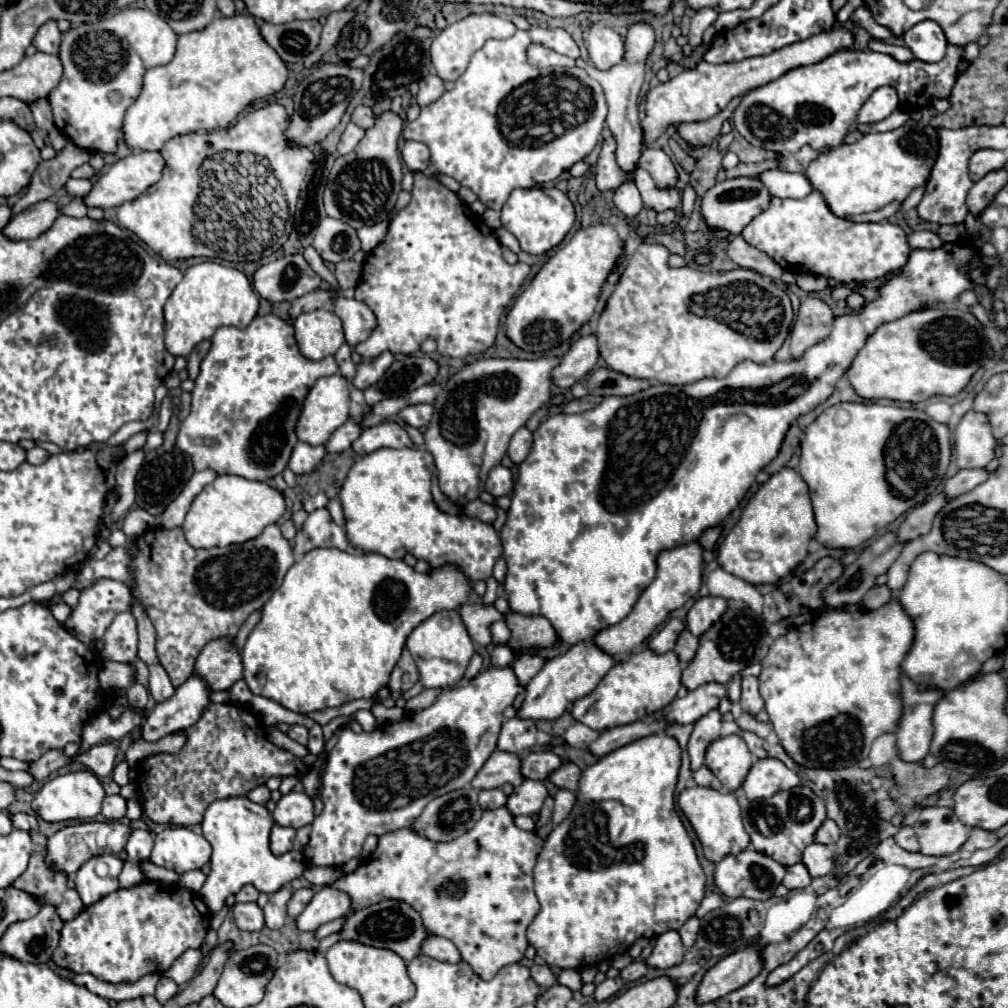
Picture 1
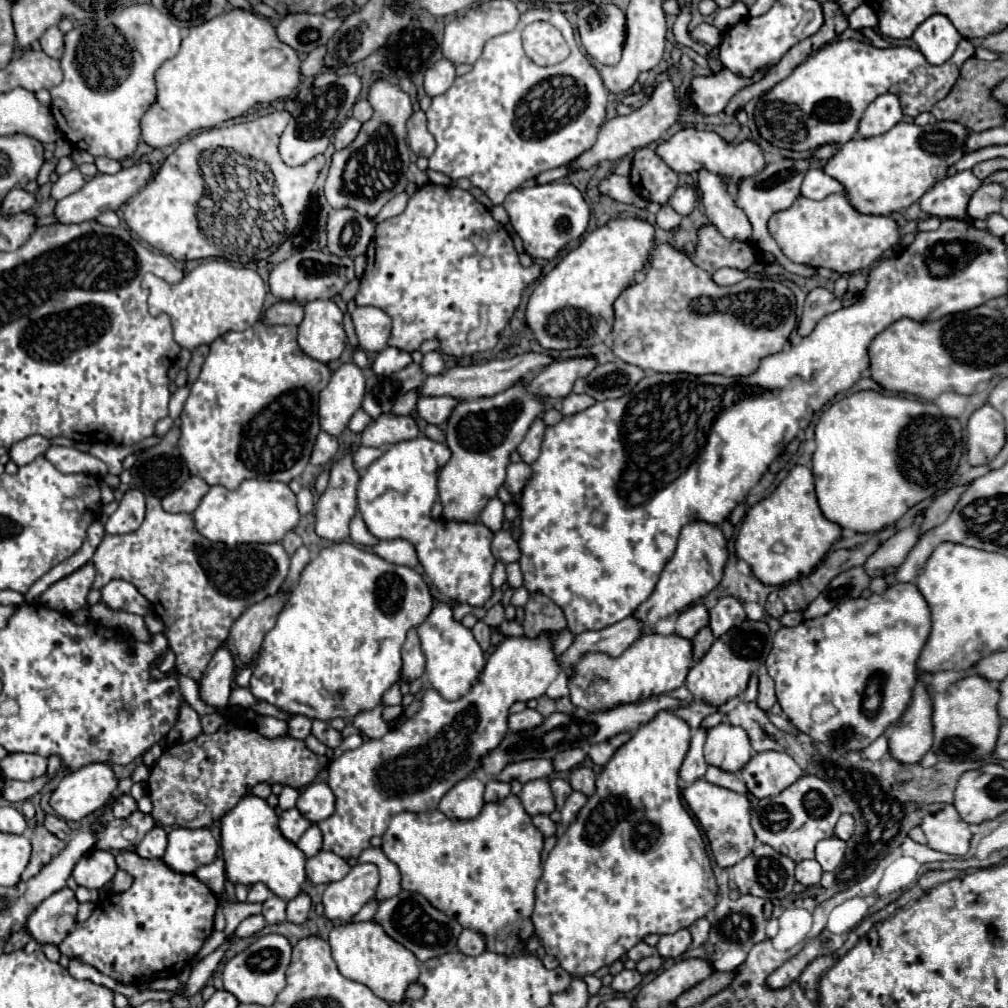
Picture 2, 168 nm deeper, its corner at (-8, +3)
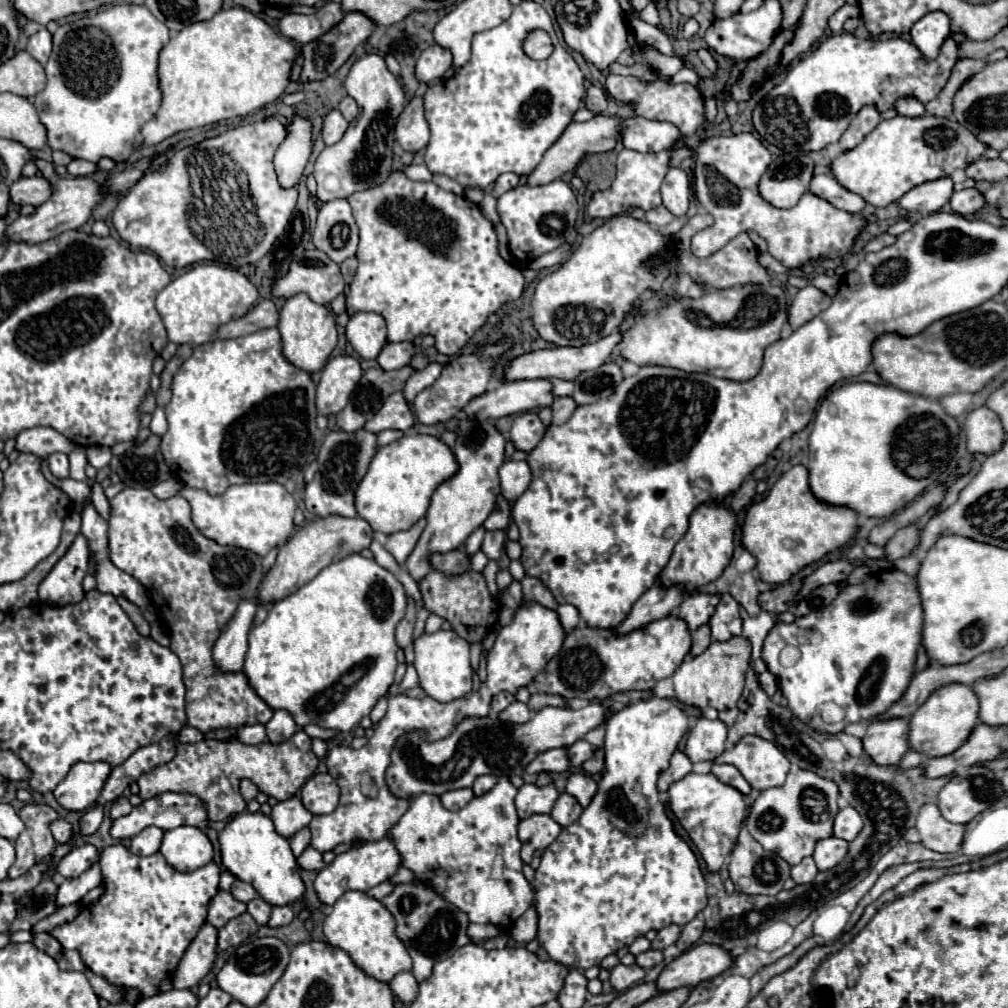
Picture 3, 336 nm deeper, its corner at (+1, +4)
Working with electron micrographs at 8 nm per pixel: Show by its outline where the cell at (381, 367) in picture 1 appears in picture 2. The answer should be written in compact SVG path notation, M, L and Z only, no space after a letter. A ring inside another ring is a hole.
M385 348L377 354L373 362L373 372L383 376L383 374L393 374L397 370L403 370L407 364L411 364L411 354L399 348Z

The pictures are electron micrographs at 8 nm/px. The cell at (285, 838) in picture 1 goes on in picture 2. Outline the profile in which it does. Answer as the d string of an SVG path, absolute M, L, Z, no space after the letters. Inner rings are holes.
M291 808L291 810L285 810L281 816L279 816L279 830L281 834L289 840L289 842L297 842L301 838L301 834L311 826L311 822L307 822L297 808Z

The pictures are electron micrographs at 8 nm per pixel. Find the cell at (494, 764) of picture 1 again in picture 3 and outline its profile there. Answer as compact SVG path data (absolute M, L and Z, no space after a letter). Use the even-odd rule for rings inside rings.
M560 747L560 749L550 749L542 755L538 755L528 767L526 771L528 773L542 773L542 771L548 771L548 773L564 773L564 771L570 771L570 759L568 759L568 747Z

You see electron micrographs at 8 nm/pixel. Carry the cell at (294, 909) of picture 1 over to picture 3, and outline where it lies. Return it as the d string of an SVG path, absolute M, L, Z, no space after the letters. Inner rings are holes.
M282 905L282 907L274 907L272 909L272 915L270 915L270 921L268 921L268 927L282 927L282 925L288 925L292 921L294 913L292 913L292 907L290 905Z

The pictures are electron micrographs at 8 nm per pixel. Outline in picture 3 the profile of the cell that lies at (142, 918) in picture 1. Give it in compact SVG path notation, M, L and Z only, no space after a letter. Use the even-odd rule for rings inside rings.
M124 845L106 847L100 853L100 867L104 875L104 893L100 901L82 907L80 915L74 921L52 929L52 937L56 937L64 949L76 949L88 969L104 977L108 983L116 985L122 991L122 1003L136 1005L140 999L158 995L160 983L172 979L184 951L196 937L198 929L206 923L208 905L218 893L220 869L212 861L202 869L178 873L166 863L162 853L138 857L130 853Z

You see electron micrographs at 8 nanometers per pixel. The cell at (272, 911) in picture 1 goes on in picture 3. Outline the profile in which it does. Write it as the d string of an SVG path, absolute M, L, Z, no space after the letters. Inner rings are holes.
M254 897L254 899L248 901L246 905L248 905L248 913L256 919L258 925L266 925L266 923L268 923L272 907L270 907L262 897Z

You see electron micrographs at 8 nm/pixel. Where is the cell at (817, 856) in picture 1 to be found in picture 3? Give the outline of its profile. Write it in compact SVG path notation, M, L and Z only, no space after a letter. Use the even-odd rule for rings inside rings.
M828 837L828 839L818 841L812 857L820 871L828 871L828 869L836 867L846 857L846 853L848 853L848 843L844 839Z

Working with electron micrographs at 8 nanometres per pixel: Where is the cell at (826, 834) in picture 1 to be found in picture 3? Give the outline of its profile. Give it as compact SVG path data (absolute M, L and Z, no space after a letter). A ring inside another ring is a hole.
M848 805L848 807L840 809L840 813L836 815L836 821L834 821L834 837L852 841L862 831L862 825L864 823L862 823L860 813L854 807Z

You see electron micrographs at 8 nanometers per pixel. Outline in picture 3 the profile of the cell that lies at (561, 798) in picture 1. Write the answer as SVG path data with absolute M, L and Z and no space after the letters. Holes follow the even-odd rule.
M562 793L558 797L558 801L554 803L554 809L550 813L554 817L554 821L558 821L562 827L572 825L580 815L582 815L582 805L568 793Z

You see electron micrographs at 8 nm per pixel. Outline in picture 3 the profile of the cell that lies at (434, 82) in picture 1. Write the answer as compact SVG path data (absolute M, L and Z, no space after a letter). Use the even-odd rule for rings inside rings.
M432 45L420 55L416 63L416 79L424 83L442 79L450 67L452 67L452 53L440 45Z

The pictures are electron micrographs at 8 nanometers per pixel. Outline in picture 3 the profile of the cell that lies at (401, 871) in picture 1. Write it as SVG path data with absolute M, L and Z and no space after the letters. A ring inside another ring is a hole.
M498 777L498 783L488 793L484 793L482 797L474 797L466 807L458 811L444 809L438 795L424 793L410 801L408 811L388 833L388 837L394 837L394 841L398 841L402 865L414 871L416 881L428 883L442 897L446 897L446 901L458 905L458 909L462 909L472 923L496 923L506 933L534 901L532 887L522 873L520 841L516 833L520 819L514 807L516 793L518 789L512 785L508 777Z

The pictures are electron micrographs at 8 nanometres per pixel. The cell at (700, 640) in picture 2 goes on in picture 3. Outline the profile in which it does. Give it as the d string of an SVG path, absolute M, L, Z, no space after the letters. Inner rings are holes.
M708 625L698 627L698 629L692 633L692 649L690 649L690 655L700 655L710 643L712 643L710 627L708 627Z

